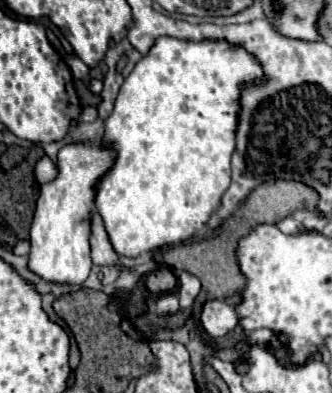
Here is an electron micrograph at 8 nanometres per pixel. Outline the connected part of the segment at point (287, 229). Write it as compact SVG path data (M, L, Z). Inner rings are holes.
M285 218L285 220L277 222L277 228L279 228L281 232L285 232L285 234L299 234L299 232L305 230L303 224L301 224L299 220L295 220L295 218Z

